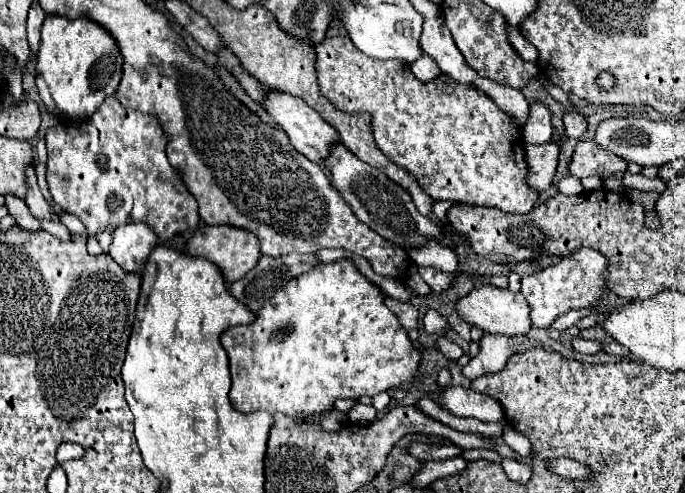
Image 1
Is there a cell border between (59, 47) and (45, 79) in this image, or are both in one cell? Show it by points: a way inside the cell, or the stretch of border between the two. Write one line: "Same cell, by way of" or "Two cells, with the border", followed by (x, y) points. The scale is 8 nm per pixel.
Same cell, by way of (59, 66)

